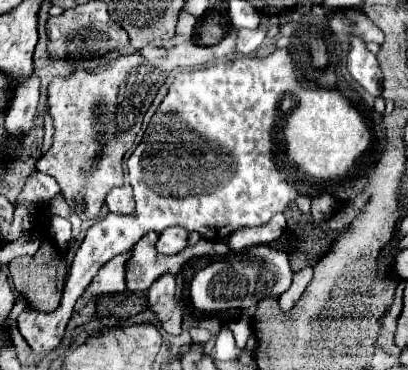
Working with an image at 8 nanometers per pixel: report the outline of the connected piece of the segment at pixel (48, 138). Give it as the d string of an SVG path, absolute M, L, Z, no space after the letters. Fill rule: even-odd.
M47 109L47 113L45 113L45 133L43 133L43 149L41 149L41 153L33 153L35 157L43 157L47 151L49 151L49 147L51 147L51 141L53 141L53 123L51 123L51 115L49 115L49 109Z

